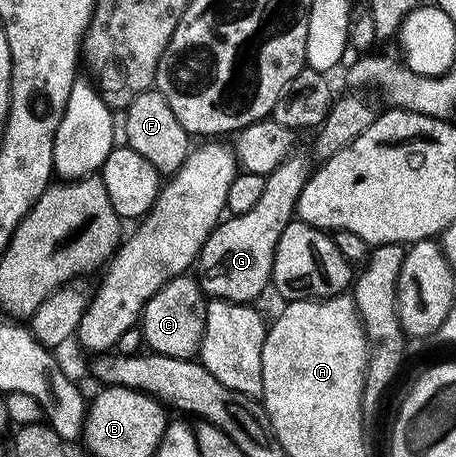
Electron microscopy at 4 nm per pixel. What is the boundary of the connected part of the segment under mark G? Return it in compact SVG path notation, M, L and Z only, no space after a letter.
M294 153L285 159L267 178L260 201L248 213L223 218L207 237L197 258L196 279L211 300L223 299L229 303L250 305L265 287L271 286L270 274L280 233L284 233L286 226L295 218L298 198L312 173L311 160L303 155Z

